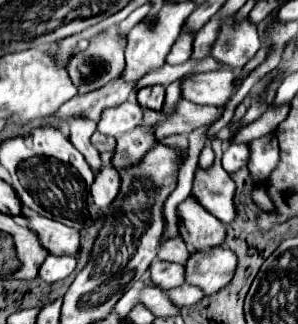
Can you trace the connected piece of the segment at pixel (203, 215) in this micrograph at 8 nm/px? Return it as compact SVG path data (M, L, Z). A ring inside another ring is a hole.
M191 196L177 206L177 216L179 236L191 252L223 244L223 224L215 220L215 216L207 214L205 208L199 208L199 204L191 200Z

